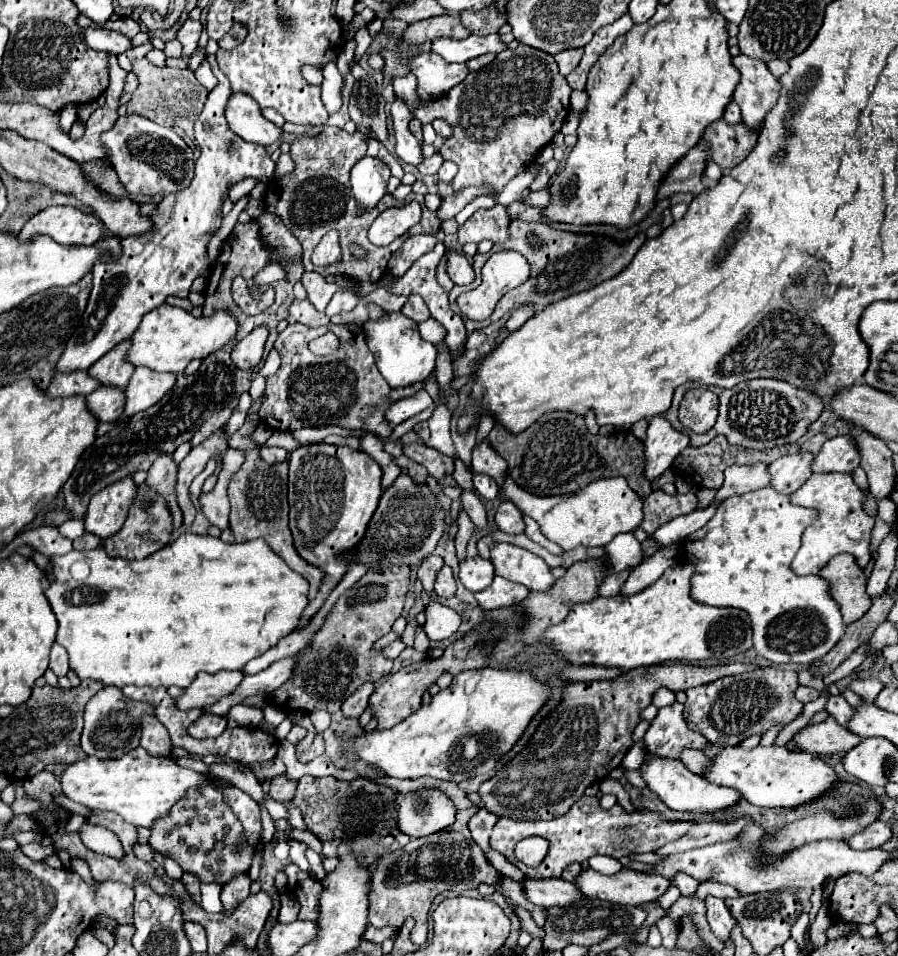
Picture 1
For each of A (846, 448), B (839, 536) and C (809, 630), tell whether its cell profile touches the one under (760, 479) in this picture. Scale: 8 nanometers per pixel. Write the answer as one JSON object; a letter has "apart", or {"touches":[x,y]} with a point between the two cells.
{"A":"apart","B":"apart","C":{"touches":[743,493]}}

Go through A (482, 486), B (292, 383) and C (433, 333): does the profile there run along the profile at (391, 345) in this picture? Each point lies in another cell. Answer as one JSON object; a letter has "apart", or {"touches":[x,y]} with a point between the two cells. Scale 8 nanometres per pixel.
{"A":"apart","B":{"touches":[374,359]},"C":{"touches":[424,338]}}

